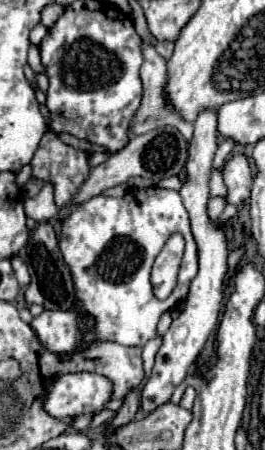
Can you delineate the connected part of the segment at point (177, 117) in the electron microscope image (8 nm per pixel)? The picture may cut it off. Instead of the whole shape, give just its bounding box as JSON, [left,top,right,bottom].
[129,42,193,140]

